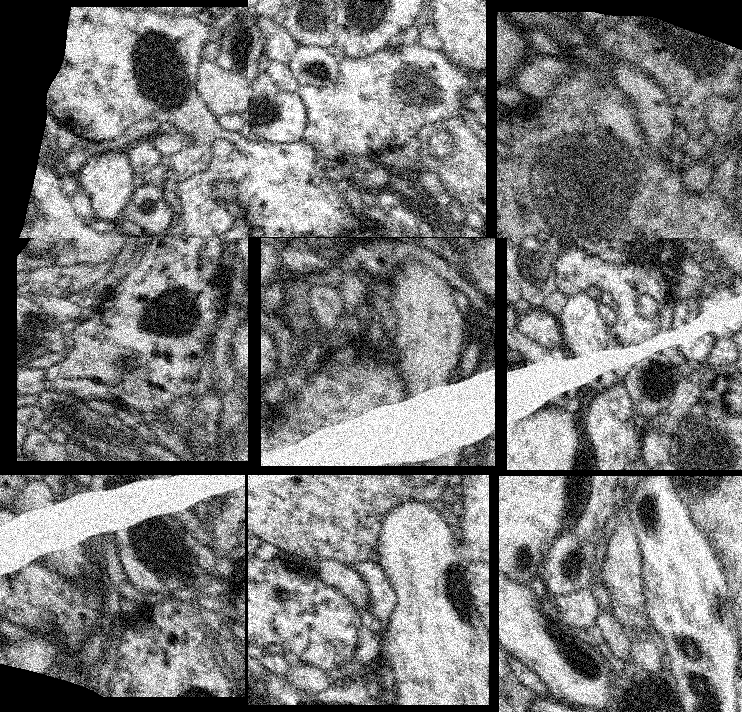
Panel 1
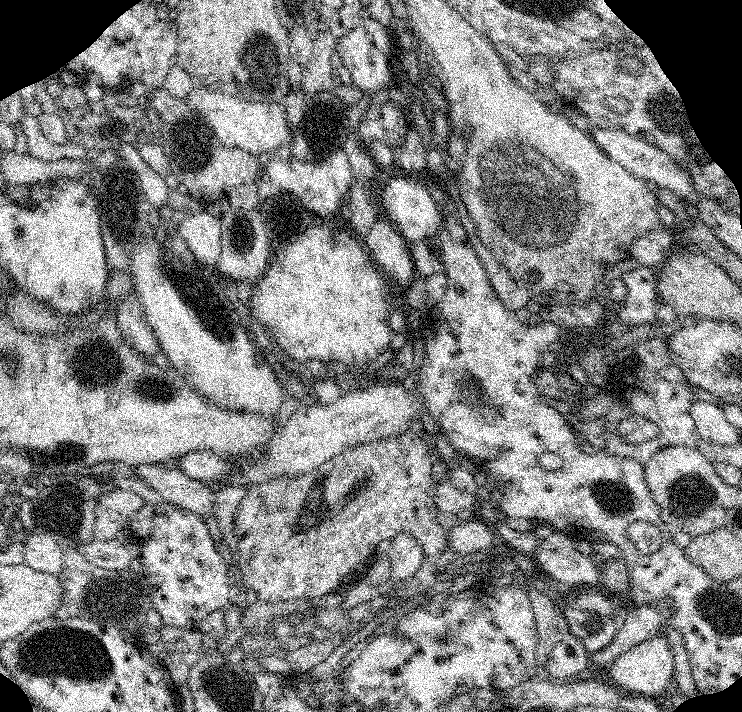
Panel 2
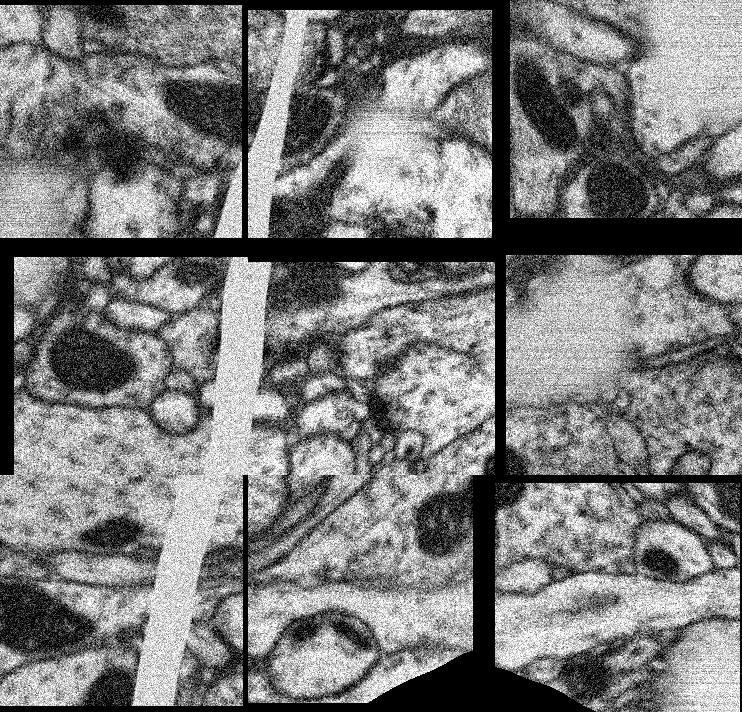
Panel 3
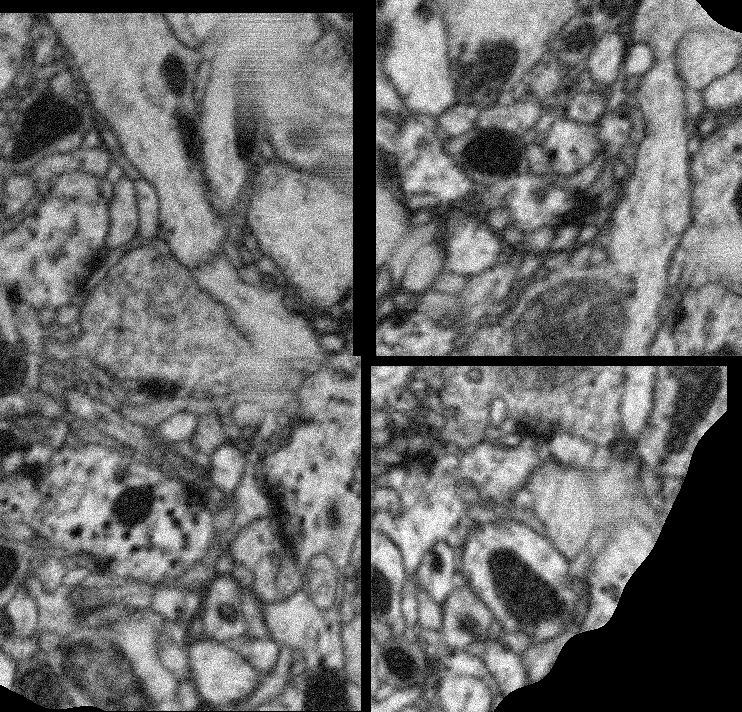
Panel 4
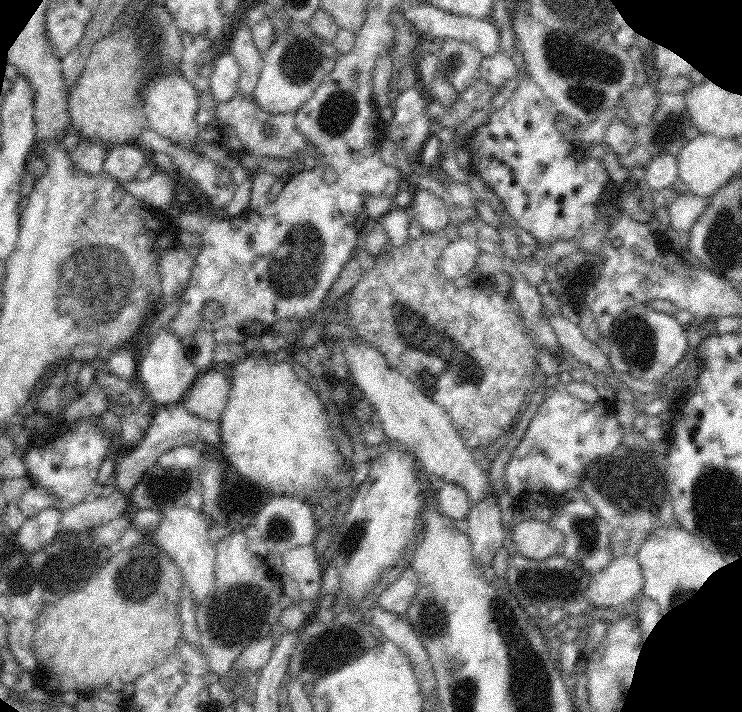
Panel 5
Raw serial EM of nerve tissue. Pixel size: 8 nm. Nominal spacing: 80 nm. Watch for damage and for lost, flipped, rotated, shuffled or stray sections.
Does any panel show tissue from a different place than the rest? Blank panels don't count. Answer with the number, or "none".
3

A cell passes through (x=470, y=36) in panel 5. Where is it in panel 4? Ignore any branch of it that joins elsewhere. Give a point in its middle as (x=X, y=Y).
(x=264, y=656)

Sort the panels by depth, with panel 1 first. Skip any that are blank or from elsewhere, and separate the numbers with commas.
1, 4, 2, 5

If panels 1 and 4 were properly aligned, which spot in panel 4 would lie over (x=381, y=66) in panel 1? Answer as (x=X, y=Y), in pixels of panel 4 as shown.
(x=477, y=518)

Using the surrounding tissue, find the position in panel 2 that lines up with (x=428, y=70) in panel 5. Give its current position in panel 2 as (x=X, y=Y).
(x=599, y=595)

